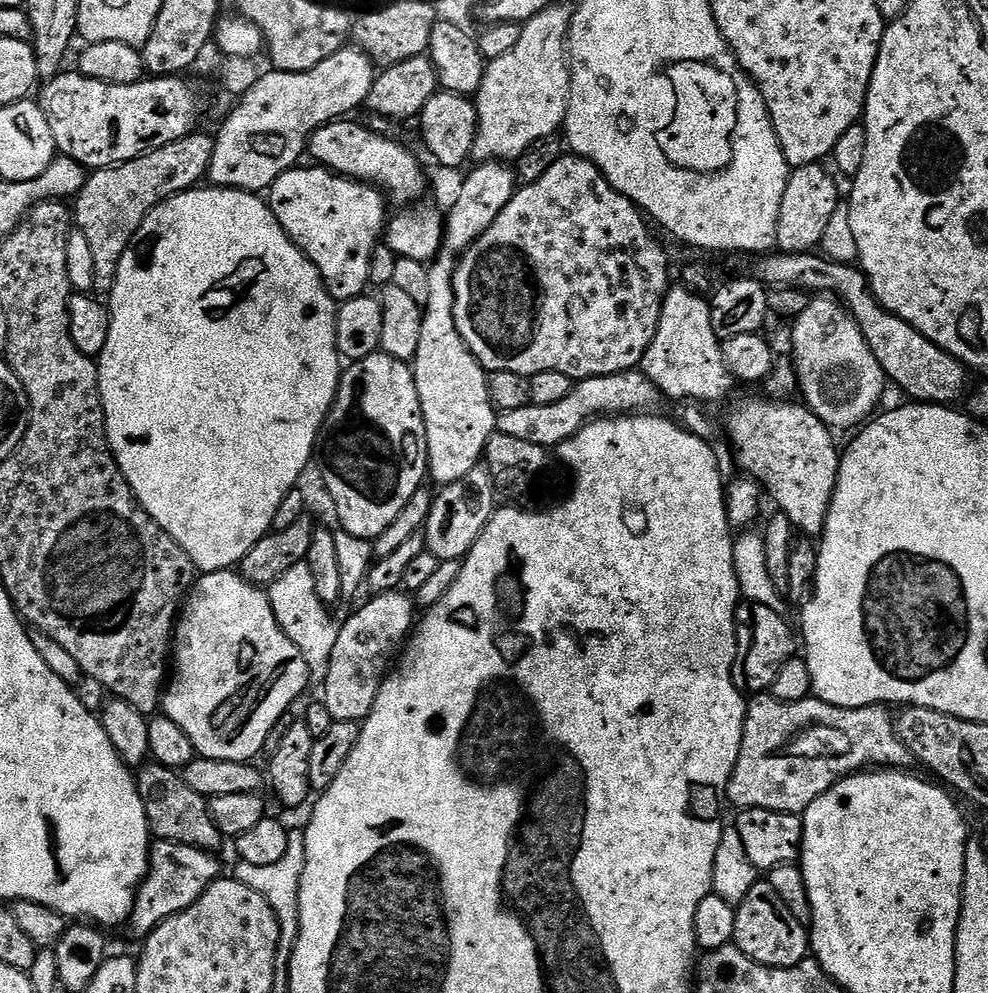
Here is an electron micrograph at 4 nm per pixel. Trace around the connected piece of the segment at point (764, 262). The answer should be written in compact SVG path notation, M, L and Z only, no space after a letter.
M812 252L764 254L757 260L760 261L756 264L754 276L761 284L772 288L797 288L809 294L827 294L843 304L852 313L852 320L858 330L862 330L862 338L866 338L866 346L870 346L874 358L878 358L878 366L882 366L885 377L891 383L893 380L908 395L905 397L909 401L952 406L960 395L963 397L969 391L968 367L930 342L930 338L914 330L914 326L906 323L901 316L885 310L877 302L872 287L868 285L868 277L859 267Z

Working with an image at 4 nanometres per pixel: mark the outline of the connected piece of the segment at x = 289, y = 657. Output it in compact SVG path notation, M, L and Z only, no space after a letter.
M236 570L203 573L182 605L174 636L174 667L162 697L163 715L190 734L199 755L230 762L255 761L274 724L310 684L306 658L278 626L265 589L251 584Z

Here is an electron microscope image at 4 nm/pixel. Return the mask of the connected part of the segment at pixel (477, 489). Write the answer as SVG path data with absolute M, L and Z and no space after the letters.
M477 470L458 482L443 485L439 491L435 493L428 521L422 529L425 549L440 561L463 561L474 542L478 542L493 512L497 511L498 497L494 481L487 471Z

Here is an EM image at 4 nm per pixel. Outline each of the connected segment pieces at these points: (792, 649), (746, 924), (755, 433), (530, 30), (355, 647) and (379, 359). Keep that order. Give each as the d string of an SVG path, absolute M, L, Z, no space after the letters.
M741 603L736 609L736 657L732 667L732 681L740 692L764 694L771 689L778 670L786 666L791 656L797 655L798 636L779 616L780 612L771 604Z
M760 878L754 886L750 886L750 894L742 898L740 904L735 905L736 917L734 918L734 938L732 943L746 958L758 962L762 966L771 968L793 968L798 966L803 960L810 956L810 932L805 924L798 922L794 918L793 912L789 910L782 902L782 898L774 891L774 886L770 886L767 879Z
M744 400L729 414L728 440L732 443L732 456L744 471L741 473L760 485L767 499L769 496L778 511L790 518L799 535L819 538L824 534L838 482L841 449L836 449L832 441L833 429L803 403L764 400Z
M553 6L530 18L522 27L522 38L502 58L487 61L482 86L474 97L476 105L476 137L471 159L476 162L514 162L538 138L556 136L563 129L568 113L568 95L572 70L568 66L568 28L572 25L573 9Z
M403 590L382 592L371 598L373 600L366 601L348 621L345 619L341 623L338 643L334 645L334 654L330 654L330 670L326 670L326 678L322 681L322 703L326 710L330 710L333 720L363 722L369 716L378 698L378 690L384 685L384 677L389 675L398 653L405 647L418 616L413 597Z
M379 351L373 354L373 356L367 356L361 360L349 363L343 369L340 377L340 385L336 391L332 408L328 411L328 416L324 419L324 425L320 428L320 435L318 437L318 464L319 460L320 476L324 479L325 486L328 487L328 496L332 499L333 506L336 507L336 516L340 519L339 527L343 531L354 534L363 540L375 541L376 536L382 534L382 530L386 530L386 526L390 526L390 522L394 522L394 518L398 518L398 514L402 514L402 506L406 506L406 502L410 502L410 497L422 487L426 477L429 475L428 439L426 438L426 422L422 414L422 402L418 398L415 371L405 361L395 360L394 358L390 358L386 353Z

